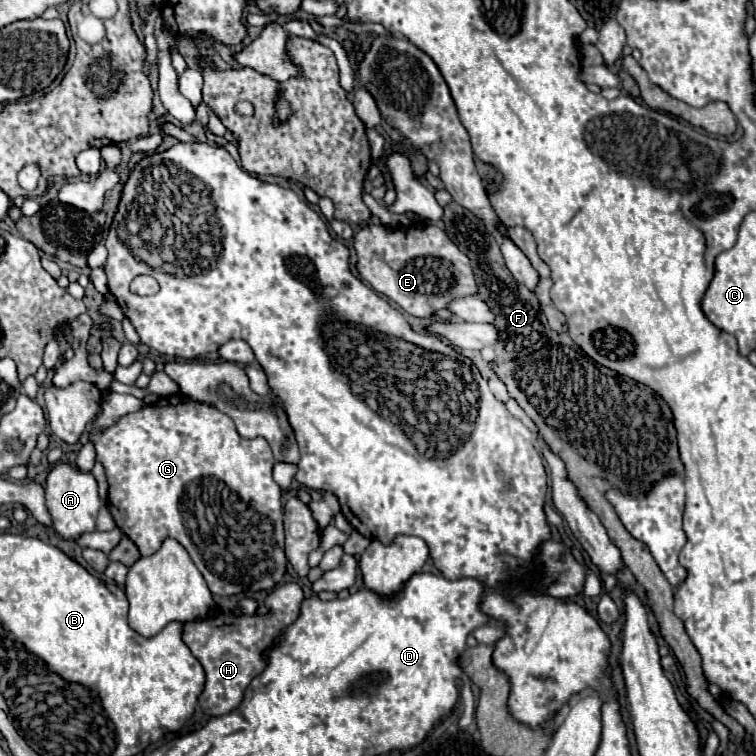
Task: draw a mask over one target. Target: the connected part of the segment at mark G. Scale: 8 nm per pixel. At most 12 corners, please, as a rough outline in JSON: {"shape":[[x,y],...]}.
{"shape":[[185,394],[91,430],[141,556],[219,596],[283,582],[265,438]]}

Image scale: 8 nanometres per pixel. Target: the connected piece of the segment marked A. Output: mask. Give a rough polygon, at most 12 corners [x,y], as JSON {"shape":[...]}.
{"shape":[[59,462],[45,498],[63,540],[95,530],[93,474]]}

